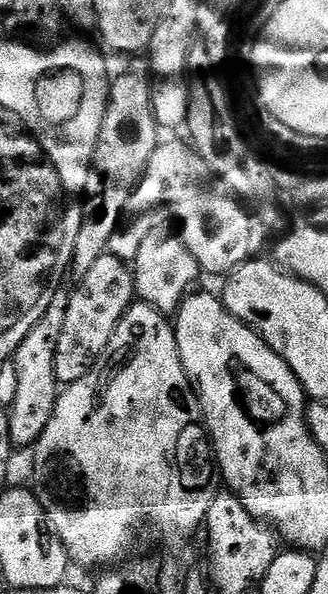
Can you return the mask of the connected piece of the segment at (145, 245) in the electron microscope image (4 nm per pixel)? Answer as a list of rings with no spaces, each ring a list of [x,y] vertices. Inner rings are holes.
[[[173,226],[154,227],[143,234],[140,249],[136,249],[132,270],[135,296],[167,317],[177,312],[187,295],[195,290],[194,282],[200,278],[196,257],[188,253],[188,245],[184,245]]]

